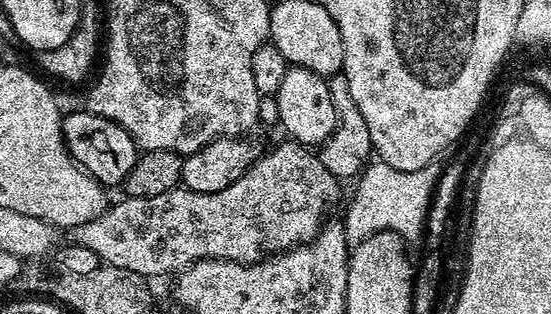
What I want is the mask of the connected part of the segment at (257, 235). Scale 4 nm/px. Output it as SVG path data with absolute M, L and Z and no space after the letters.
M285 138L282 139L282 141L282 144L275 145L266 156L265 153L258 155L249 169L247 169L238 180L231 182L231 186L227 186L227 190L219 190L215 194L203 194L202 192L196 192L184 186L178 186L167 190L167 194L155 194L155 198L125 196L121 198L118 204L110 203L105 211L99 214L99 218L91 218L91 222L83 222L74 228L64 229L64 239L70 244L87 246L87 250L95 250L95 254L101 259L102 265L111 268L122 268L123 270L133 273L133 275L138 278L169 275L172 277L174 274L184 272L185 269L190 268L192 264L200 260L234 260L236 264L255 264L258 260L266 259L270 254L280 254L288 252L291 248L308 245L314 237L317 236L318 232L321 231L321 226L327 218L325 214L338 200L339 187L341 187L341 184L337 177L323 166L320 157L306 147L306 145L298 144L297 141L292 138Z

